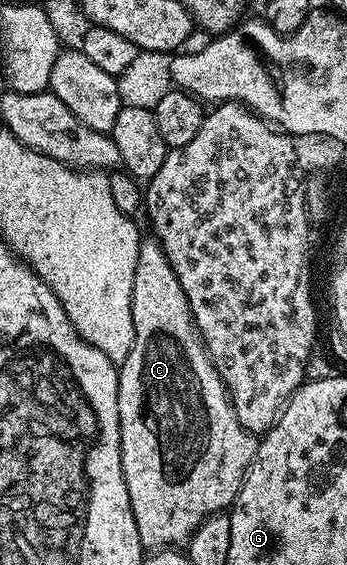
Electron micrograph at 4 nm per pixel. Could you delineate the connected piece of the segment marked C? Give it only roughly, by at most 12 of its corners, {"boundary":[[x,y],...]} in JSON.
{"boundary":[[146,237],[118,367],[143,548],[189,544],[258,451]]}

